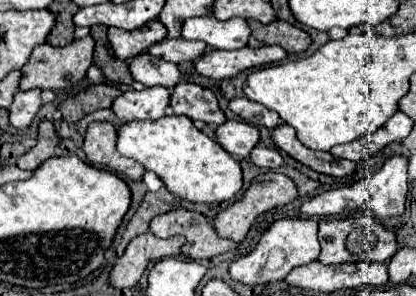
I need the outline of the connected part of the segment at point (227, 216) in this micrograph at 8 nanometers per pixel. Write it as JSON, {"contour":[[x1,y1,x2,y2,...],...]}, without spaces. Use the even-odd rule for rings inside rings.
{"contour":[[267,171,267,173,259,175,259,177,255,177,253,183,251,183,251,187,245,191,245,195,243,195,237,203,233,203,233,205,227,207,225,211,221,211,221,213,215,217,213,225,215,225,215,229,217,229,217,233,219,233,219,237,233,239,233,241,241,243,241,241,247,237,247,233,249,233,253,221,255,221,261,213,271,211,271,209,275,209,275,207,283,207,283,205,295,201,297,197,299,197,299,195,297,195,297,185,295,185,287,175,275,173,275,171]]}

